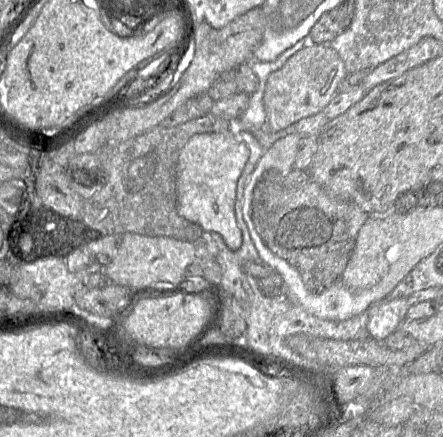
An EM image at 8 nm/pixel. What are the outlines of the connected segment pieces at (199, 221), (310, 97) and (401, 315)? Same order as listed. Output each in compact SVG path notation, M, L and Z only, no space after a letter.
M201 133L193 135L180 152L177 164L177 210L205 233L217 232L227 246L236 251L242 246L242 232L237 225L234 203L238 180L249 158L247 145L236 133Z
M329 44L310 45L299 50L267 79L263 104L268 127L279 131L321 112L329 104L346 75L342 58Z
M380 298L369 313L367 330L369 337L377 341L384 341L406 319L410 305L407 298Z

